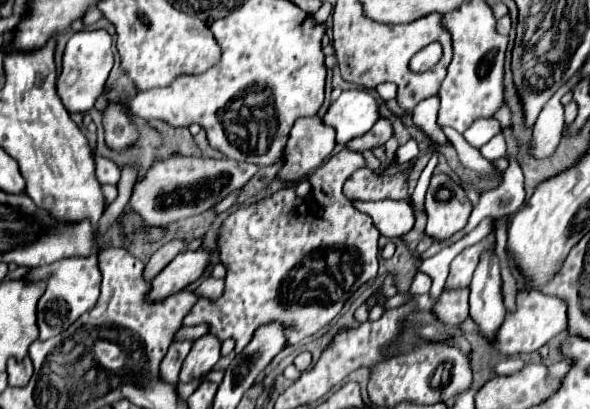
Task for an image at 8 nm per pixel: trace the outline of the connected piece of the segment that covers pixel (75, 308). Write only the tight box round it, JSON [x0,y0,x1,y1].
[25,255,101,339]

